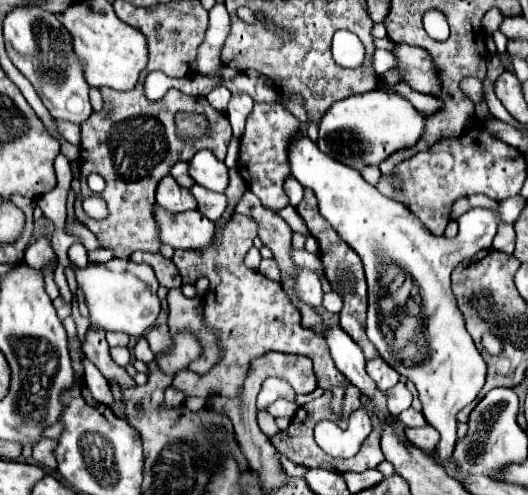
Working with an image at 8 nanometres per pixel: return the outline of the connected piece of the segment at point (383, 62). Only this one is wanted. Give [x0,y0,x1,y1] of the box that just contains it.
[373,49,397,75]

